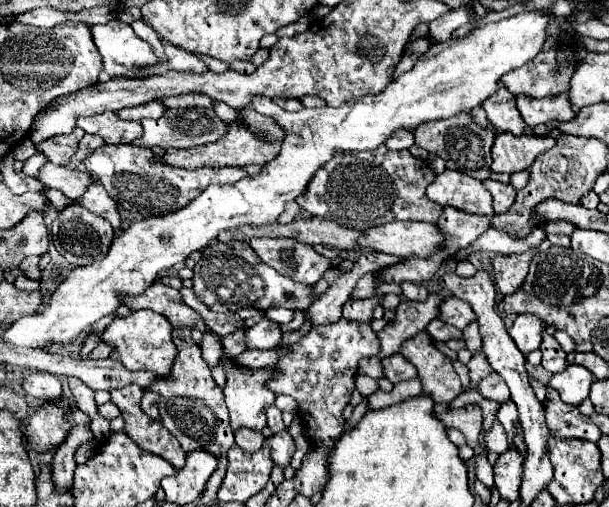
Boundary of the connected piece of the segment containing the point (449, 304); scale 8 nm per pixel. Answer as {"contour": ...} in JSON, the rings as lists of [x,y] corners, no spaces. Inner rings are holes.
{"contour":[[[447,297],[439,307],[439,319],[457,329],[465,329],[467,323],[471,323],[471,319],[475,319],[475,313],[471,311],[469,303],[455,299],[455,297]]]}

